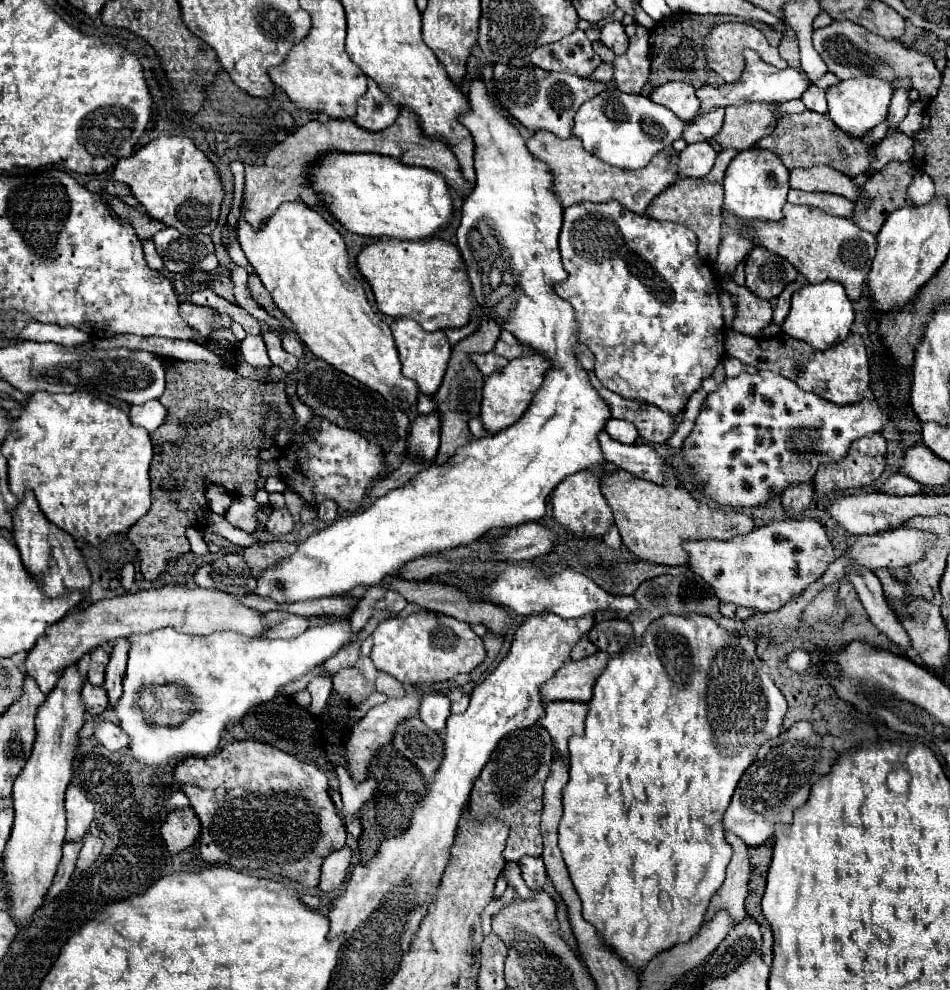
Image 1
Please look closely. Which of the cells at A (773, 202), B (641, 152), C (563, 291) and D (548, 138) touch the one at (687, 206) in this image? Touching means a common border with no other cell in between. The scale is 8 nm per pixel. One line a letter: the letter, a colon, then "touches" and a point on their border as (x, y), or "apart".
A: touches (722, 196)
B: apart
C: touches (685, 227)
D: touches (658, 193)

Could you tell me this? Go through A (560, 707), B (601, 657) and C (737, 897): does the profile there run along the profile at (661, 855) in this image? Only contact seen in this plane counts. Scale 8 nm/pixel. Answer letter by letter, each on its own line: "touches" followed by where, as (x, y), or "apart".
A: touches (578, 734)
B: touches (597, 680)
C: touches (724, 873)

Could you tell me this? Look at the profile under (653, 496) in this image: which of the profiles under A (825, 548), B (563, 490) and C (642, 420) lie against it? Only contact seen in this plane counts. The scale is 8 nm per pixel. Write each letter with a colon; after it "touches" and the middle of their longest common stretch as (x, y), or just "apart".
A: touches (710, 538)
B: touches (606, 501)
C: apart

